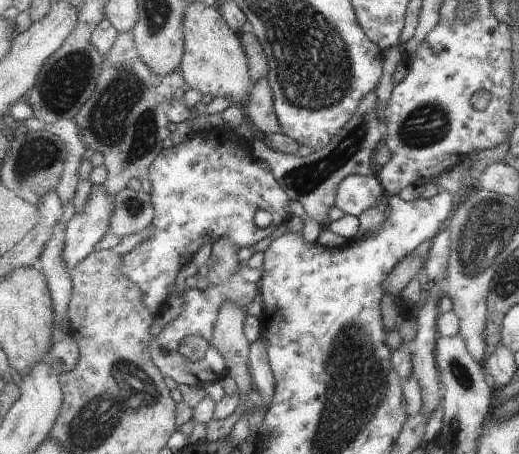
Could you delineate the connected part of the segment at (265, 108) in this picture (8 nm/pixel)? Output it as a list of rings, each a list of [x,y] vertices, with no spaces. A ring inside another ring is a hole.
[[[268,77],[256,83],[256,89],[252,92],[246,105],[247,116],[252,126],[265,138],[271,138],[273,134],[283,134],[281,121],[276,113],[276,102]]]

